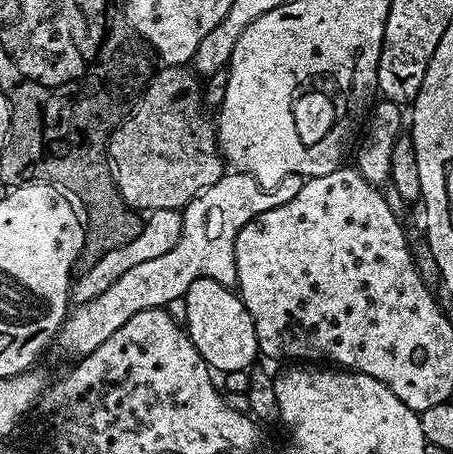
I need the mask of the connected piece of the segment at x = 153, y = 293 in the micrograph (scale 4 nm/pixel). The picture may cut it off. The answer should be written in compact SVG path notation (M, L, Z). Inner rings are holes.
M224 173L216 183L209 185L209 189L202 191L186 207L182 208L181 237L177 237L177 245L173 249L169 249L169 253L164 253L161 257L149 261L141 261L141 265L133 265L133 269L129 269L129 273L117 277L117 281L113 281L113 285L109 285L103 293L84 303L76 303L68 310L67 319L60 325L57 332L60 353L75 355L74 357L93 353L93 349L97 349L97 345L109 341L109 337L113 337L113 333L117 333L117 329L121 329L121 325L125 325L125 321L129 321L129 317L134 317L136 313L141 313L145 309L170 308L172 306L170 303L175 303L178 299L180 302L186 296L189 285L193 285L193 281L198 279L212 279L221 285L234 288L239 282L237 261L235 260L235 238L239 229L249 221L253 221L253 217L257 217L277 205L285 205L289 201L293 201L293 197L297 197L297 193L301 193L304 182L304 176L290 175L279 183L274 183L272 187L262 187L251 175Z

